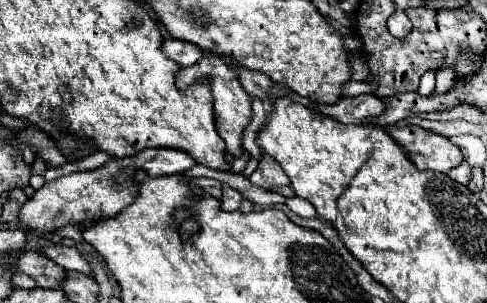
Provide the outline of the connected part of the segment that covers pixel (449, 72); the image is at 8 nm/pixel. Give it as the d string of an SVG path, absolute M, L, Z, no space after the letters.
M444 67L436 74L435 89L432 94L442 94L447 92L454 83L455 73L452 68Z

